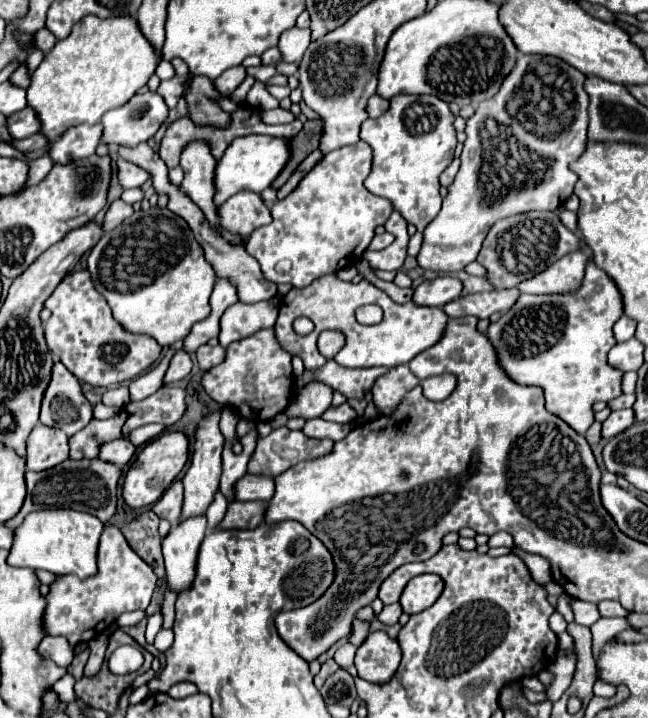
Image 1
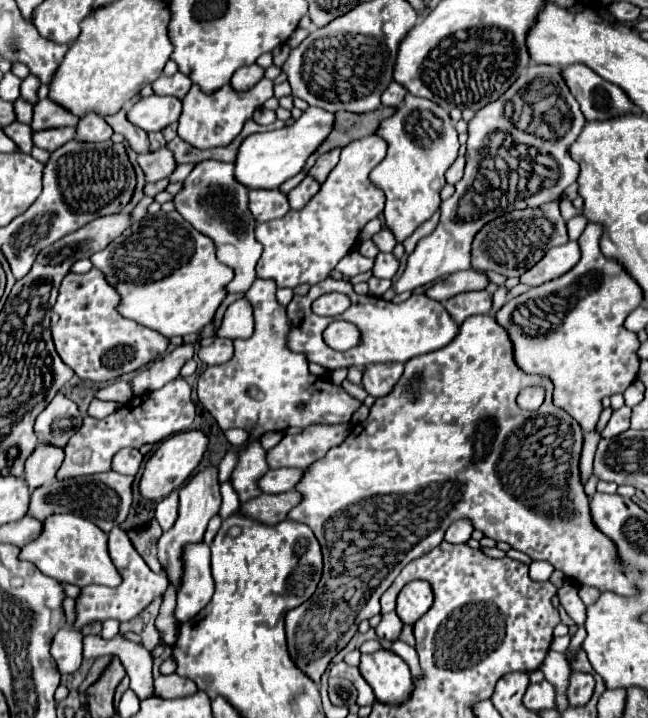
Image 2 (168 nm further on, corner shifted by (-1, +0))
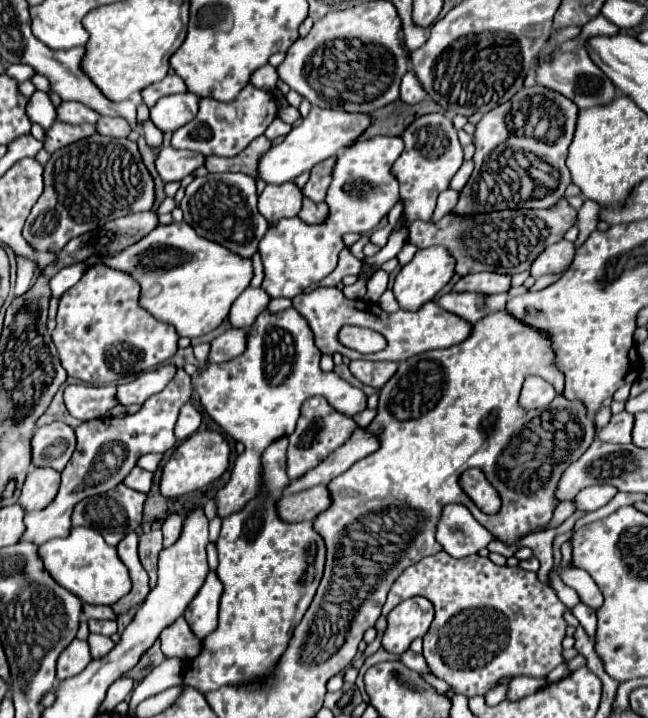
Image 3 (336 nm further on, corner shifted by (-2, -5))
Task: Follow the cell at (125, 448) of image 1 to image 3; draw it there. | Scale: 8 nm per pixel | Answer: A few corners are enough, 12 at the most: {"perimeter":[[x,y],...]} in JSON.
{"perimeter":[[135,469],[123,483],[127,487],[149,493],[153,485],[153,473]]}

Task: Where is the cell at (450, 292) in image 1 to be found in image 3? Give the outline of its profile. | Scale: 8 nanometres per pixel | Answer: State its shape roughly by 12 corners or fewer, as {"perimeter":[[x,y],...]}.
{"perimeter":[[499,273],[461,277],[455,291],[505,293],[511,277]]}

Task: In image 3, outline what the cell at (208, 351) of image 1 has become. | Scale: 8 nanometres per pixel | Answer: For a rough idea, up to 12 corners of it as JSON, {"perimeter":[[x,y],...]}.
{"perimeter":[[229,329],[211,341],[211,363],[241,355],[245,329]]}

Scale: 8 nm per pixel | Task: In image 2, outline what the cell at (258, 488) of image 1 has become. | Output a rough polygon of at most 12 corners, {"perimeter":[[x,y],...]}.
{"perimeter":[[268,470],[258,488],[266,494],[294,490],[302,470]]}

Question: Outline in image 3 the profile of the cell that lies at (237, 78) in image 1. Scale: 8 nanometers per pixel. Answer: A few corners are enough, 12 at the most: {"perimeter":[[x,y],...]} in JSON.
{"perimeter":[[263,65],[251,75],[251,83],[275,91],[279,75],[273,65]]}

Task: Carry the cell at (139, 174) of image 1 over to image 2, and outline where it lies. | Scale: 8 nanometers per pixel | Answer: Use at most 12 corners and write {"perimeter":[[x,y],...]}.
{"perimeter":[[168,148],[140,154],[146,182],[168,178],[176,168]]}

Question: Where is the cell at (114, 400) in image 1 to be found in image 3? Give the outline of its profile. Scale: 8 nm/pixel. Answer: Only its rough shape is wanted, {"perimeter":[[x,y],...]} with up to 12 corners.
{"perimeter":[[67,385],[63,403],[81,421],[117,405],[115,385]]}

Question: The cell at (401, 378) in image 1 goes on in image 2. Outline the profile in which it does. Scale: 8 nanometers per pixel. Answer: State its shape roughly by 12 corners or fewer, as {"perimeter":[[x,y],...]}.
{"perimeter":[[404,364],[366,366],[362,386],[374,398],[388,396]]}

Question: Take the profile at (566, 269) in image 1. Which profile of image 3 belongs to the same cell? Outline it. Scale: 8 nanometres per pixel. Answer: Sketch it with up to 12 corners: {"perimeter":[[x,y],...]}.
{"perimeter":[[571,241],[549,245],[531,265],[537,279],[567,271],[575,257]]}

